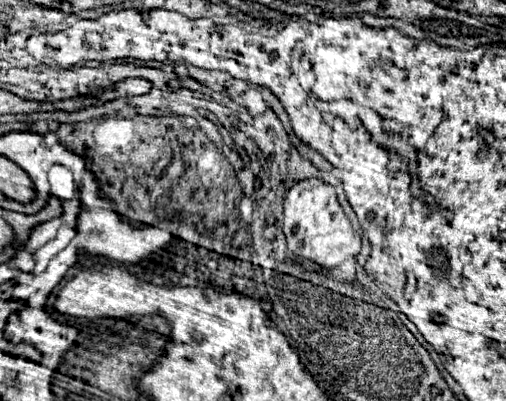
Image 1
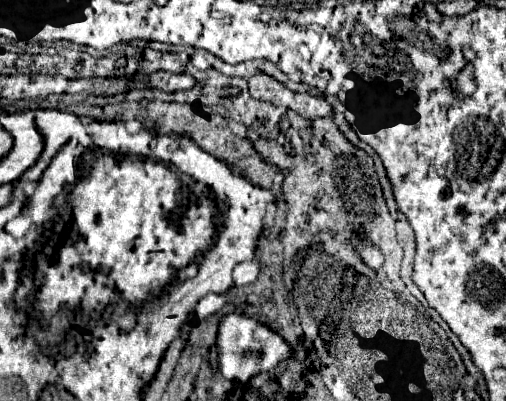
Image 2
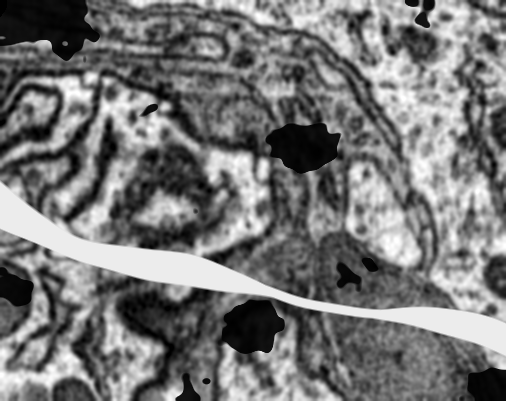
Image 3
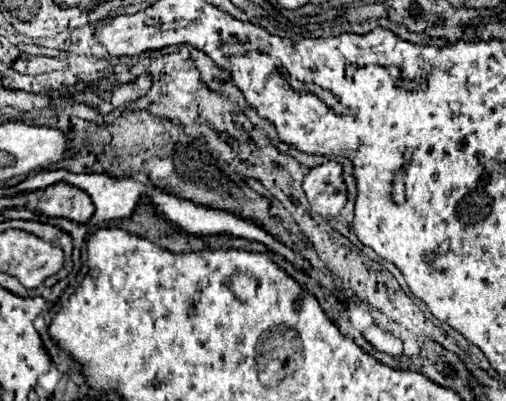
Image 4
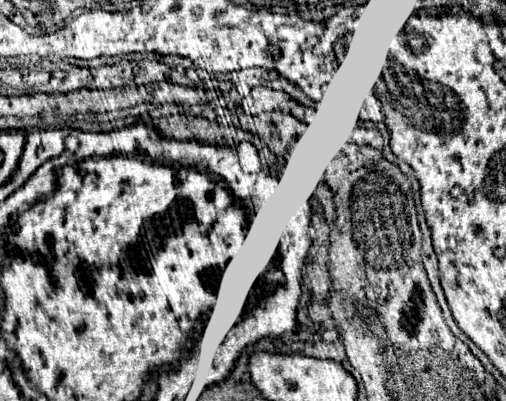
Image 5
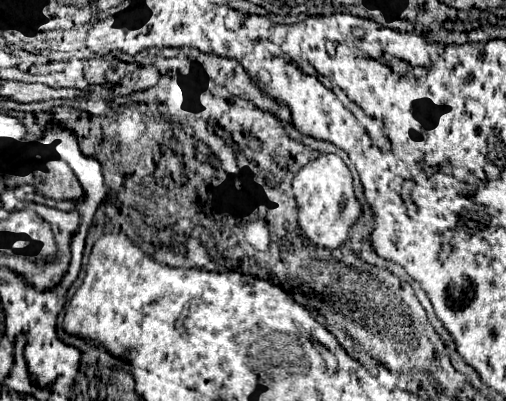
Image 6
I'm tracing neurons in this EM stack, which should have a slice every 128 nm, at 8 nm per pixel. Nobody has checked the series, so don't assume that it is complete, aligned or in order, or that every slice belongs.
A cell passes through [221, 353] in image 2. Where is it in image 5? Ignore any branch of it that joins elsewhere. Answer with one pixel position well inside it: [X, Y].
[325, 389]

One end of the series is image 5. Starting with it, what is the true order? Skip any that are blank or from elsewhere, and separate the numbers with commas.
5, 2, 3, 1, 6, 4

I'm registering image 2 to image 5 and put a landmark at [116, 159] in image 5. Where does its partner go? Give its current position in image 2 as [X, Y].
[115, 141]

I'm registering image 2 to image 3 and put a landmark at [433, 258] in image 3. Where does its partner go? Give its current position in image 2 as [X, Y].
[408, 252]

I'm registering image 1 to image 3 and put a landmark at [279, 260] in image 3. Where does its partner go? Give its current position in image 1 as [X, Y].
[227, 287]

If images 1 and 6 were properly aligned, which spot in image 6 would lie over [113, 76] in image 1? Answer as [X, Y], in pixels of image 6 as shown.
[135, 63]

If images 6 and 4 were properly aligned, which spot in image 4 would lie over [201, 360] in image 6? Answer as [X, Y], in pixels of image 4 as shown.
[221, 366]

